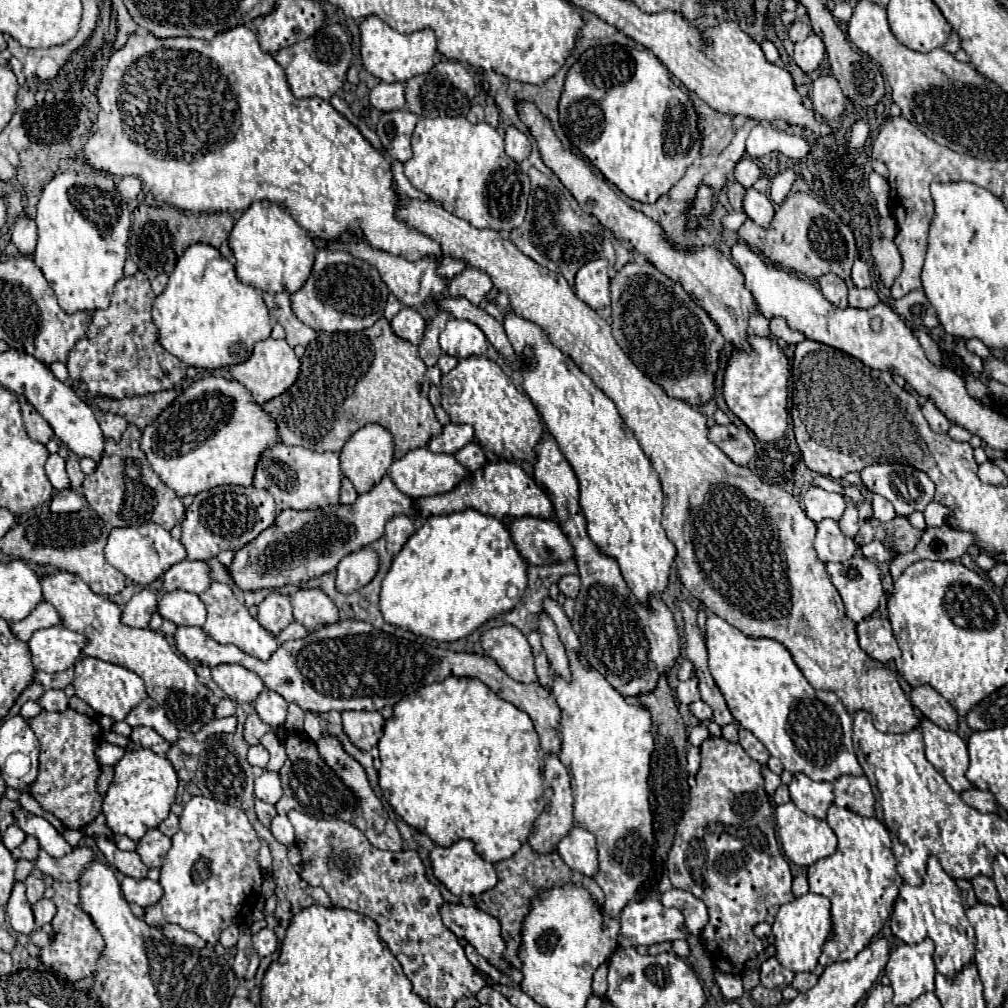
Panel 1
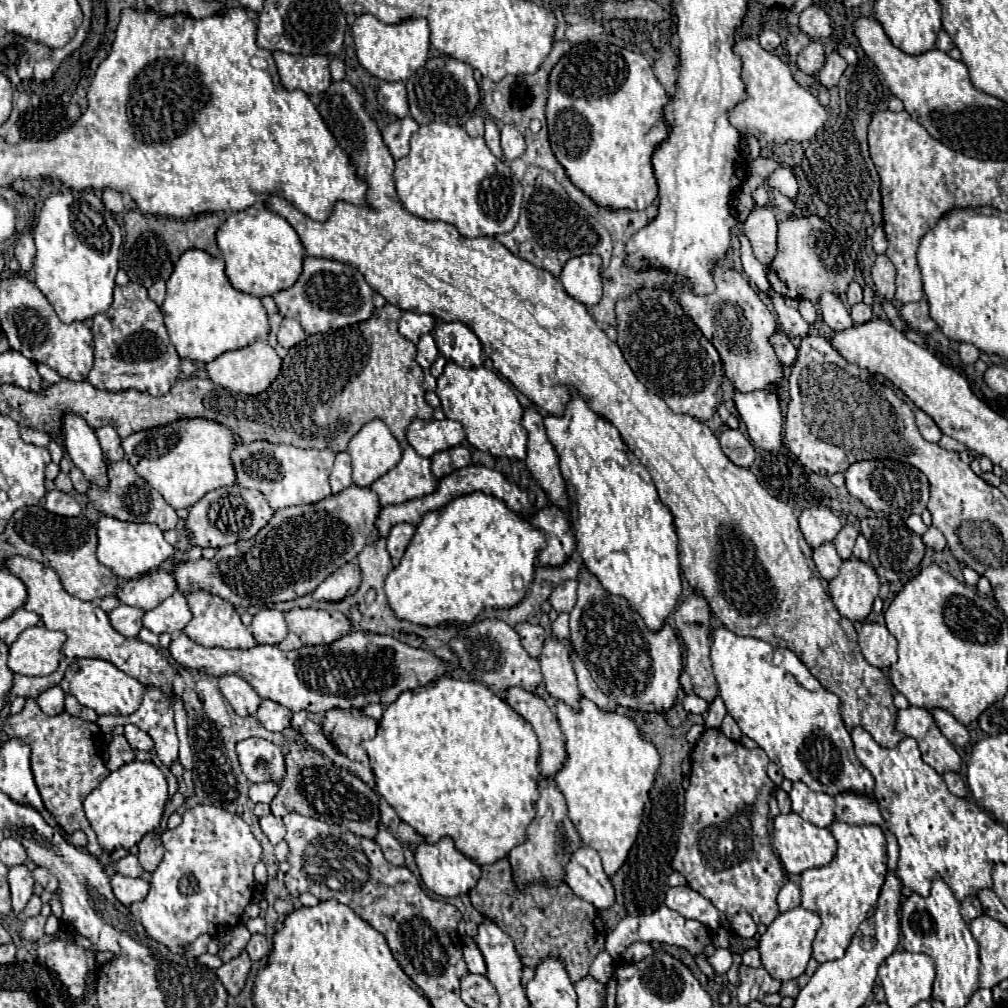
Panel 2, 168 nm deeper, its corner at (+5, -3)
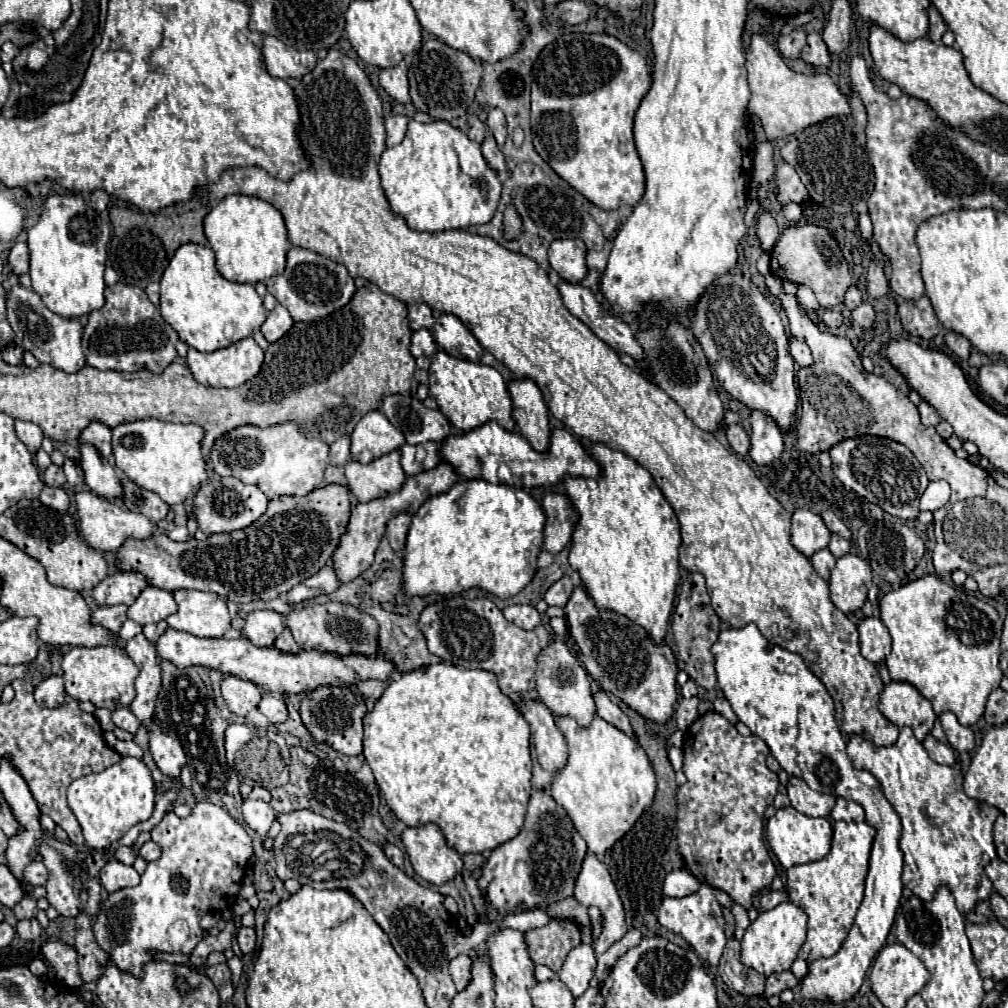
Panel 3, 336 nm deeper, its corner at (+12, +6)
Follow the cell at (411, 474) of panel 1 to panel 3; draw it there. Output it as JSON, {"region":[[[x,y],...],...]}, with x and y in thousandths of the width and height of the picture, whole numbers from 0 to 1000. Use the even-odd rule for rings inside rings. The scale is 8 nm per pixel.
{"region":[[[393,445],[365,461],[347,457],[343,461],[343,475],[345,475],[345,483],[349,485],[351,493],[357,499],[365,499],[369,495],[383,493],[399,485],[403,477],[403,469],[397,461],[397,453],[399,451]]]}

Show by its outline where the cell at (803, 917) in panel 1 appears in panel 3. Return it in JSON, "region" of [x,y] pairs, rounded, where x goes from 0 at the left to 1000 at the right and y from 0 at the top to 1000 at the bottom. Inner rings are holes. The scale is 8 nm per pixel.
{"region":[[[784,894],[774,896],[764,904],[756,904],[738,926],[734,953],[756,967],[782,963],[788,951],[792,949],[792,941],[800,934],[800,914],[802,914],[800,906]]]}

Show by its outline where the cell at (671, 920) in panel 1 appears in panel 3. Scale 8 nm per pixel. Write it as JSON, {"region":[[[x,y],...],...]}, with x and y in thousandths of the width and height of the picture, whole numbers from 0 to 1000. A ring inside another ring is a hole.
{"region":[[[696,878],[692,886],[677,890],[677,892],[659,892],[653,902],[653,916],[661,920],[663,924],[673,926],[679,930],[692,949],[708,959],[712,959],[712,953],[716,949],[716,943],[720,939],[720,928],[718,928],[718,910],[716,910],[716,898],[708,890],[708,882],[702,878]]]}

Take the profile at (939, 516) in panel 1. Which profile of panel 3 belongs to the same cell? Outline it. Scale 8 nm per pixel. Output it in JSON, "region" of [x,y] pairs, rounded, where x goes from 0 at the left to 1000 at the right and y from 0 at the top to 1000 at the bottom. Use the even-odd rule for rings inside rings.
{"region":[[[925,477],[913,493],[913,507],[929,507],[942,495],[942,481],[938,477]]]}

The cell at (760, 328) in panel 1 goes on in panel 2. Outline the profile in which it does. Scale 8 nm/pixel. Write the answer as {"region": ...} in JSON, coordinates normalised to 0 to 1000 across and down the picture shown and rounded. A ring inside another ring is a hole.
{"region":[[[773,327],[773,329],[767,333],[767,343],[769,343],[771,353],[775,355],[775,359],[777,359],[779,363],[787,363],[787,361],[791,359],[791,345],[789,345],[787,339],[779,333],[779,329]]]}

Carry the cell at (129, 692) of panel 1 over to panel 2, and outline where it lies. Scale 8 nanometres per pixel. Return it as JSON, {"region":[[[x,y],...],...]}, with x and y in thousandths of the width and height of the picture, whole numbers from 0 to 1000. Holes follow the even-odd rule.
{"region":[[[76,653],[74,657],[68,659],[64,673],[68,675],[70,683],[68,688],[72,688],[78,698],[92,702],[98,710],[102,708],[112,708],[112,710],[128,710],[132,708],[142,692],[142,681],[130,673],[128,669],[120,667],[114,659],[106,655],[96,655],[96,653]]]}

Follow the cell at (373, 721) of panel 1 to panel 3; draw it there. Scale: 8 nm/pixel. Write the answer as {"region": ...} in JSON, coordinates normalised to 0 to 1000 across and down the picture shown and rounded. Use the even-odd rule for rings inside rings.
{"region":[[[315,682],[300,693],[298,709],[304,723],[317,737],[325,737],[329,743],[341,749],[357,749],[359,747],[359,713],[363,709],[363,697],[347,684],[337,682]]]}

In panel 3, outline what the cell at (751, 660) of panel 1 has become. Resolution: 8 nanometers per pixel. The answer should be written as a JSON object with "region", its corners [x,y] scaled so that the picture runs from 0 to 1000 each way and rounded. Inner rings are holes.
{"region":[[[748,618],[736,624],[716,624],[704,646],[708,650],[712,682],[724,695],[730,711],[764,741],[764,747],[774,761],[782,769],[798,773],[808,785],[853,797],[859,805],[861,818],[869,822],[859,886],[843,926],[829,947],[802,955],[802,965],[794,973],[794,987],[798,991],[813,993],[817,997],[843,993],[853,983],[861,959],[879,936],[893,898],[893,870],[897,858],[895,844],[891,840],[895,824],[893,811],[879,795],[869,771],[845,759],[839,747],[839,733],[827,713],[827,695],[792,648],[784,648],[782,644],[762,636]]]}

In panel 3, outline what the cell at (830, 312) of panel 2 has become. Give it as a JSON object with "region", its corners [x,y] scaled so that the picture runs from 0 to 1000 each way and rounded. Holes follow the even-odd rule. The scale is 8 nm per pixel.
{"region":[[[819,307],[817,309],[817,313],[815,313],[815,318],[817,318],[817,322],[819,324],[823,324],[823,326],[827,326],[827,324],[833,324],[835,322],[835,311],[833,309],[829,309],[829,307]]]}

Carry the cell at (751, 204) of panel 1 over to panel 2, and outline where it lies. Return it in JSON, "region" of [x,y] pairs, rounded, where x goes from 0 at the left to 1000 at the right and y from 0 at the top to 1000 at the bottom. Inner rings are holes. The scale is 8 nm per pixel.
{"region":[[[763,204],[751,206],[743,212],[743,216],[737,220],[739,234],[745,240],[749,256],[763,264],[765,258],[771,252],[771,218]]]}

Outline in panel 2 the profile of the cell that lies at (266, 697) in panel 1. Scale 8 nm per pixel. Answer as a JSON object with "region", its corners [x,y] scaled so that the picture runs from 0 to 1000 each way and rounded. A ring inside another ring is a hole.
{"region":[[[261,694],[261,698],[255,704],[255,714],[267,724],[267,726],[281,726],[287,722],[291,706],[271,694]]]}

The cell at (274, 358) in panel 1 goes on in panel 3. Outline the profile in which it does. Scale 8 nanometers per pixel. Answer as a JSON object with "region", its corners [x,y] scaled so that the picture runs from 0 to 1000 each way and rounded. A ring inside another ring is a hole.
{"region":[[[244,334],[240,338],[234,338],[226,344],[220,344],[220,346],[214,346],[210,350],[198,350],[194,346],[187,346],[187,352],[185,352],[185,360],[192,372],[192,376],[200,382],[206,382],[206,384],[238,384],[240,380],[244,380],[246,376],[250,376],[258,364],[260,364],[260,358],[262,358],[262,348],[258,346],[258,342],[252,338],[252,334]]]}

